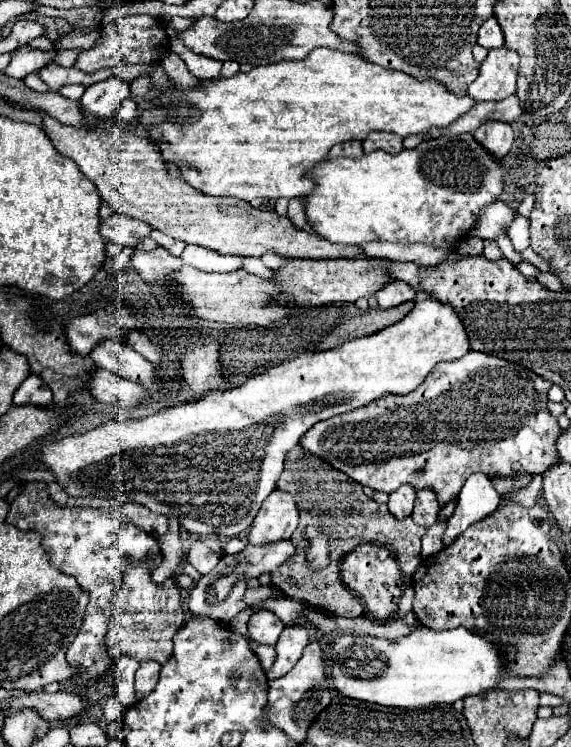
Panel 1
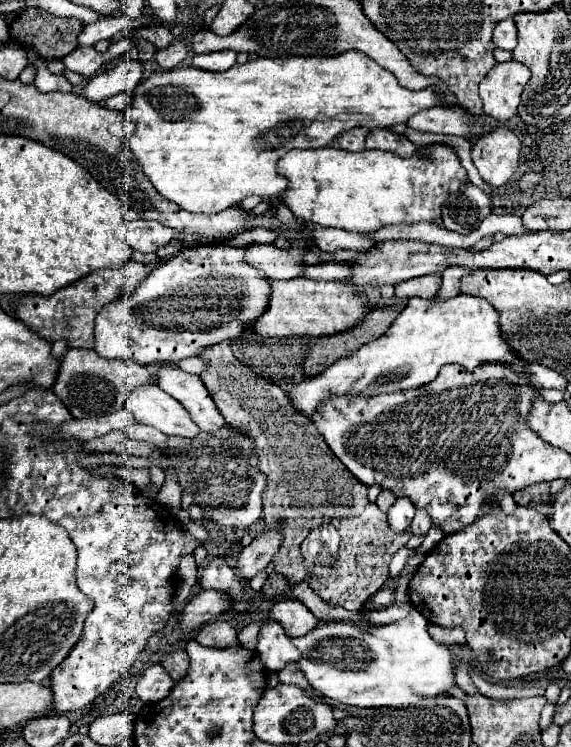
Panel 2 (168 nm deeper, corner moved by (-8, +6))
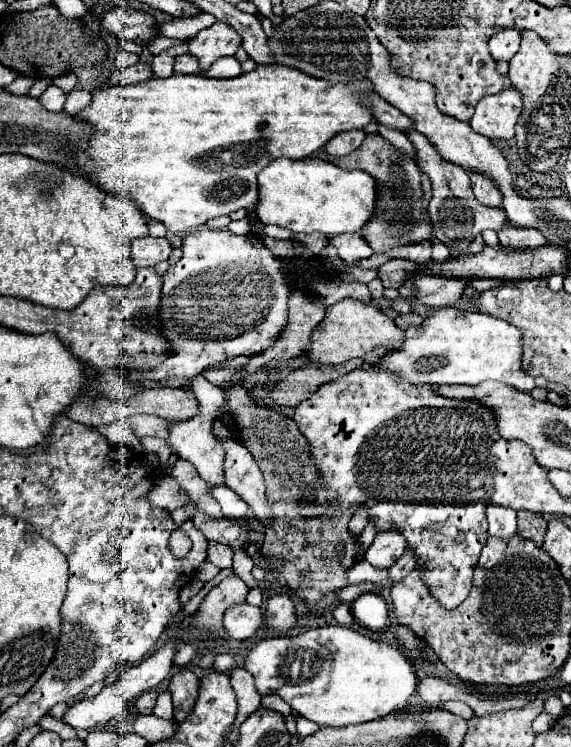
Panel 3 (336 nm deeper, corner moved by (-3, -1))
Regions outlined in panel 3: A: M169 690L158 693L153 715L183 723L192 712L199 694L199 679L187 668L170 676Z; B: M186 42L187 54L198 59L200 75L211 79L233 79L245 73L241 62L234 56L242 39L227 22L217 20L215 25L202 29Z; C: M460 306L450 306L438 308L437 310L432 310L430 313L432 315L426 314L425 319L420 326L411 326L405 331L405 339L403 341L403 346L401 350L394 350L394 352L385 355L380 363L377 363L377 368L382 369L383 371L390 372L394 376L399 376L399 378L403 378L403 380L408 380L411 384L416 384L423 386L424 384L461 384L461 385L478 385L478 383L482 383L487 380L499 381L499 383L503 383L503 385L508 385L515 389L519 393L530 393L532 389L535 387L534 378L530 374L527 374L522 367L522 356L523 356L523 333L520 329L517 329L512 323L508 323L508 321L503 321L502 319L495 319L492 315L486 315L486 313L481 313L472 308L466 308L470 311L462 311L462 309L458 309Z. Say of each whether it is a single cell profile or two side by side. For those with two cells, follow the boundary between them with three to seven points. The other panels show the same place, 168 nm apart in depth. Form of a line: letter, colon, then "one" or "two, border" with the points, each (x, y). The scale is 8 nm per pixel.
A: two, border (169, 690), (172, 705), (173, 719)
B: two, border (233, 56), (226, 55), (218, 58), (205, 72), (205, 75)
C: one

